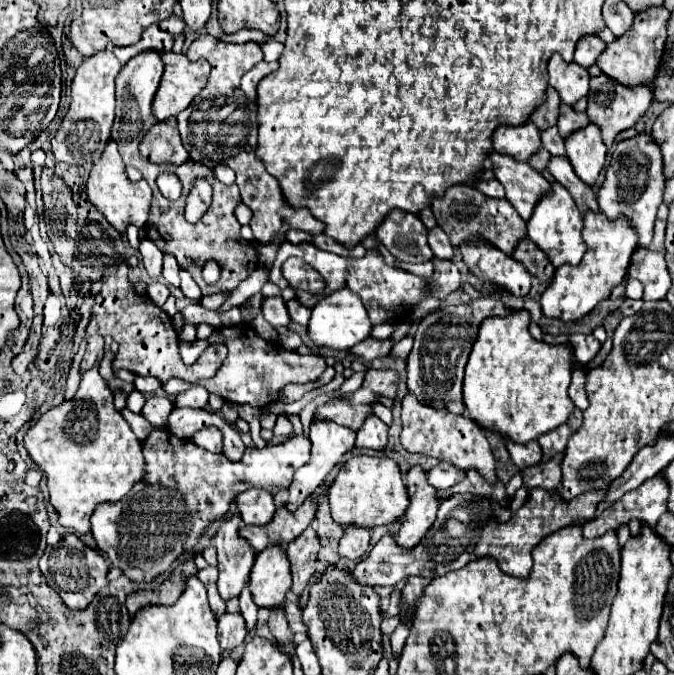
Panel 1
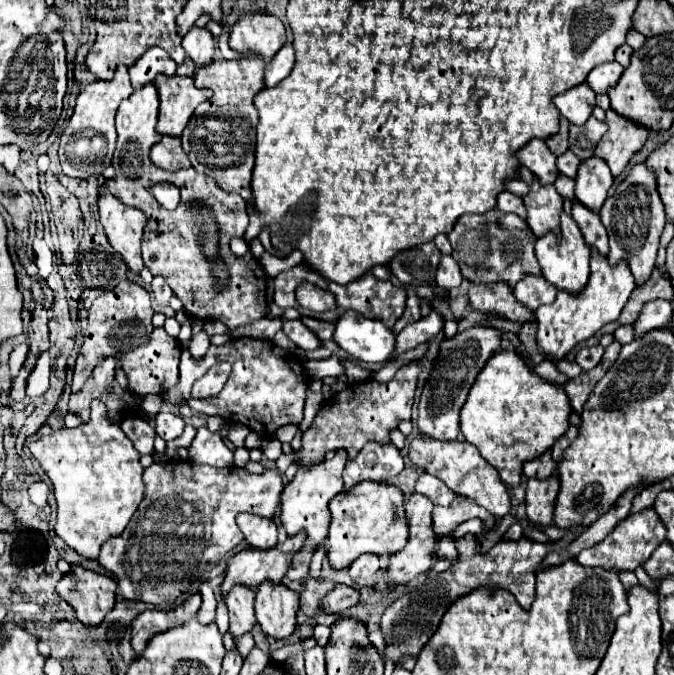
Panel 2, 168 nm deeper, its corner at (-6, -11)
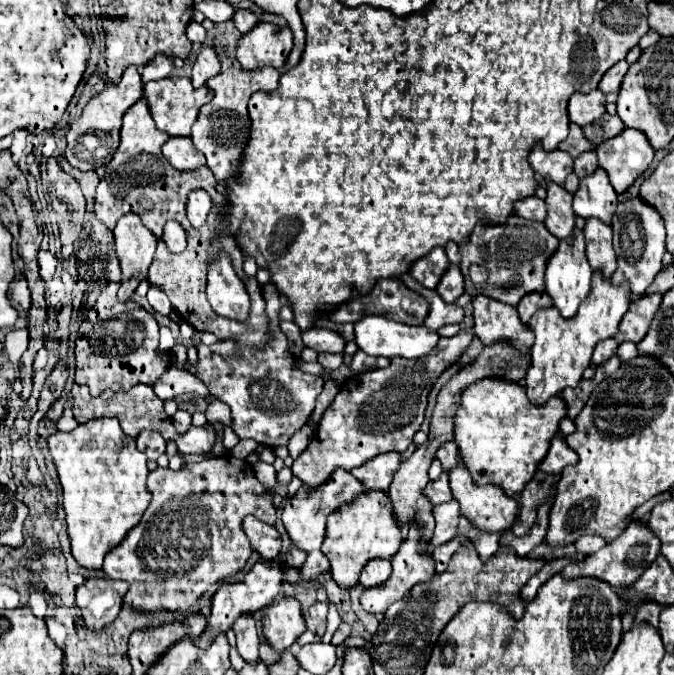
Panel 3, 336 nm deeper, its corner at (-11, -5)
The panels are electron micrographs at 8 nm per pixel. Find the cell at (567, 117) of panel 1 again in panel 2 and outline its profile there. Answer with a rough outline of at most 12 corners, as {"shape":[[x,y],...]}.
{"shape":[[590,117],[570,125],[570,151],[578,159],[594,155],[606,123]]}

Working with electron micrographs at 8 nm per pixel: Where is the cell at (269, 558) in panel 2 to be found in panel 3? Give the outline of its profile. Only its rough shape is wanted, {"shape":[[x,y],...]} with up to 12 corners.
{"shape":[[265,561],[241,583],[213,595],[201,649],[235,619],[255,615],[279,597],[283,571]]}

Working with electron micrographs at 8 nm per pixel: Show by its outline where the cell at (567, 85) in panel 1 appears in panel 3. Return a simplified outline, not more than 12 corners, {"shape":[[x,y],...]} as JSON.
{"shape":[[599,89],[569,99],[571,123],[589,125],[605,113]]}

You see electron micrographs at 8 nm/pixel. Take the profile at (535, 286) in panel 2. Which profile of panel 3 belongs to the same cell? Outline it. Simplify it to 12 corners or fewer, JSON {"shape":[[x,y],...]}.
{"shape":[[545,293],[523,297],[517,307],[521,323],[527,323],[535,311],[551,307]]}

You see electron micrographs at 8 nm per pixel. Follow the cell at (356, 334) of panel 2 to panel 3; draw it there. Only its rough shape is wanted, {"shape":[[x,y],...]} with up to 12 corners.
{"shape":[[387,317],[355,323],[355,343],[375,357],[419,359],[439,333]]}

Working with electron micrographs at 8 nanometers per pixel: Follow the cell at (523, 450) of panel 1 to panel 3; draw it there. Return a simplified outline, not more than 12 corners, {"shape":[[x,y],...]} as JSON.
{"shape":[[563,437],[551,441],[539,469],[559,475],[563,467],[575,465],[577,453]]}

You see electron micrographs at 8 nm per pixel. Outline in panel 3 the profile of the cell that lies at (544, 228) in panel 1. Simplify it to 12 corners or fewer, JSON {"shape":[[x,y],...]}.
{"shape":[[579,229],[547,261],[545,293],[561,317],[587,297],[591,265]]}

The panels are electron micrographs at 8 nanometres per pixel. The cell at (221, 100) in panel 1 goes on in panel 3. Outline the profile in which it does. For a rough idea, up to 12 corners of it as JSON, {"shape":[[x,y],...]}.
{"shape":[[229,67],[205,83],[213,101],[193,145],[217,181],[239,167],[249,97],[275,91],[281,73]]}

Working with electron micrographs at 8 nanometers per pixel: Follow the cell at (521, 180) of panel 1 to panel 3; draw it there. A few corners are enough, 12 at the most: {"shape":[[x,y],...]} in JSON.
{"shape":[[547,183],[545,227],[567,239],[575,227],[573,195]]}

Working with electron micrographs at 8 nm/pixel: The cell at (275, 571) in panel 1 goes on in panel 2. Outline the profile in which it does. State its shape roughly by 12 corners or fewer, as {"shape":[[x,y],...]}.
{"shape":[[264,581],[256,621],[274,639],[296,629],[298,593]]}

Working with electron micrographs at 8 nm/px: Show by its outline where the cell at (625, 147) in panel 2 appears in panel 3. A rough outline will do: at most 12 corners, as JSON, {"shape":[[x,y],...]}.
{"shape":[[635,129],[597,145],[619,195],[649,169],[655,151]]}

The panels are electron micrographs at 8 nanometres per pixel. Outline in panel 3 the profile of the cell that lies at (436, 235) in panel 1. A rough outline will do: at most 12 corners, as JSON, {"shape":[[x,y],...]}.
{"shape":[[451,265],[435,291],[455,303],[465,291],[461,269]]}

